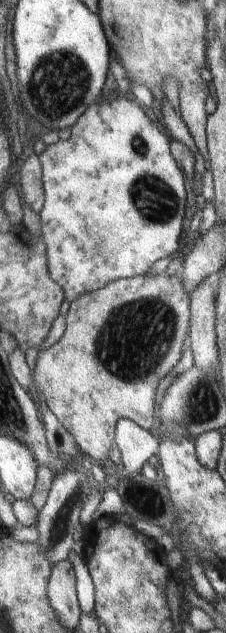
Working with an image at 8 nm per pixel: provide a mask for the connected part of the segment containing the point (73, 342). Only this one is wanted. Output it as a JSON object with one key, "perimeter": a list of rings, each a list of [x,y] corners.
{"perimeter":[[[146,275],[132,277],[131,279],[120,279],[115,283],[109,284],[106,288],[99,291],[88,293],[77,301],[69,305],[69,310],[65,313],[67,329],[62,338],[52,345],[48,350],[40,353],[40,358],[36,362],[34,392],[38,392],[42,399],[47,401],[47,405],[54,411],[54,414],[62,421],[62,424],[75,436],[81,446],[85,460],[102,463],[106,458],[111,458],[111,450],[117,444],[117,426],[120,420],[130,419],[143,426],[146,430],[156,431],[156,402],[158,402],[158,388],[160,380],[170,374],[170,370],[178,364],[182,356],[184,343],[188,342],[188,322],[191,322],[190,311],[191,302],[188,294],[184,292],[184,284],[177,275]]]}

